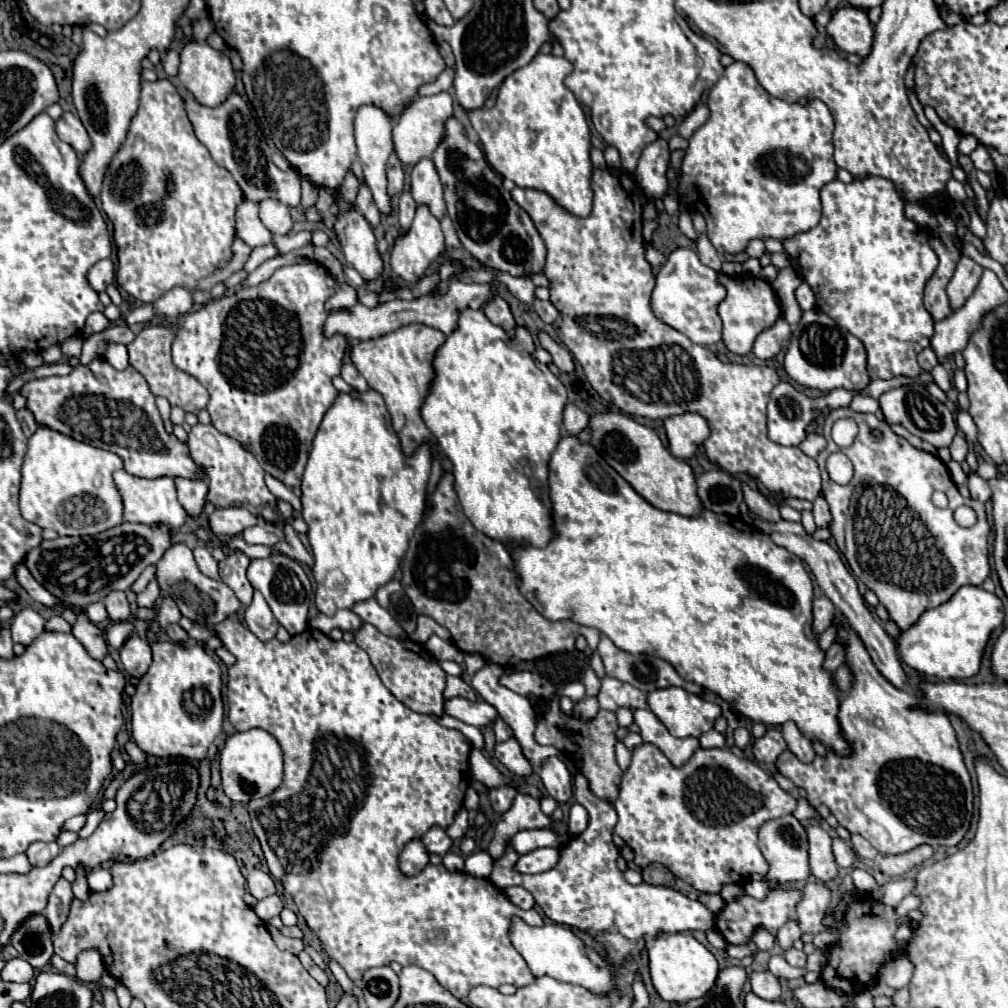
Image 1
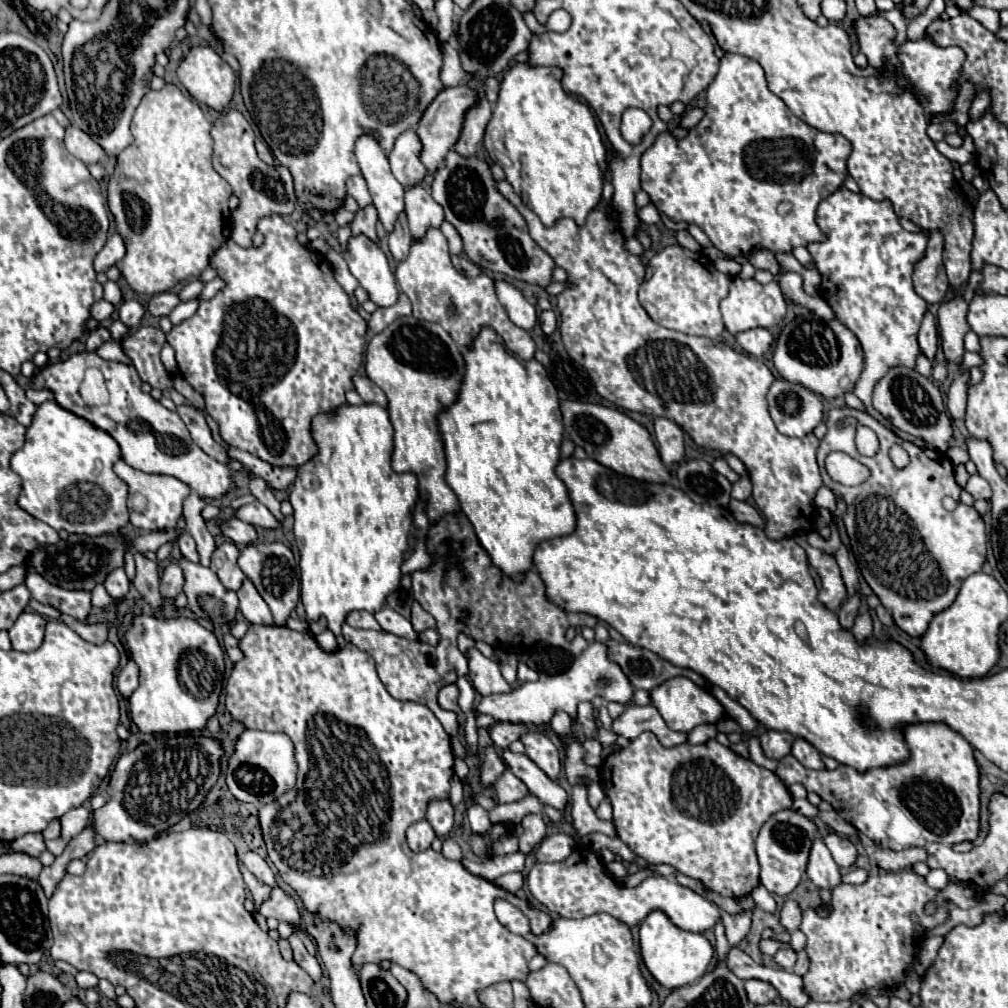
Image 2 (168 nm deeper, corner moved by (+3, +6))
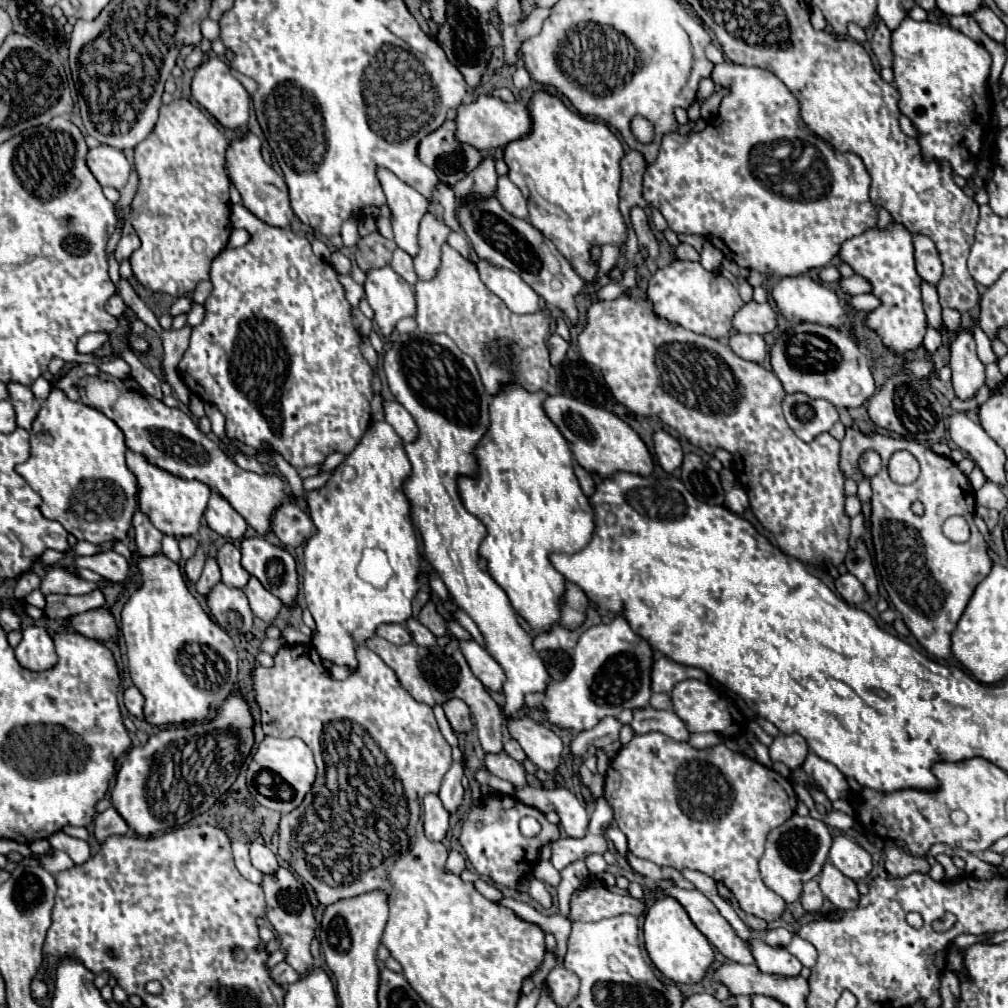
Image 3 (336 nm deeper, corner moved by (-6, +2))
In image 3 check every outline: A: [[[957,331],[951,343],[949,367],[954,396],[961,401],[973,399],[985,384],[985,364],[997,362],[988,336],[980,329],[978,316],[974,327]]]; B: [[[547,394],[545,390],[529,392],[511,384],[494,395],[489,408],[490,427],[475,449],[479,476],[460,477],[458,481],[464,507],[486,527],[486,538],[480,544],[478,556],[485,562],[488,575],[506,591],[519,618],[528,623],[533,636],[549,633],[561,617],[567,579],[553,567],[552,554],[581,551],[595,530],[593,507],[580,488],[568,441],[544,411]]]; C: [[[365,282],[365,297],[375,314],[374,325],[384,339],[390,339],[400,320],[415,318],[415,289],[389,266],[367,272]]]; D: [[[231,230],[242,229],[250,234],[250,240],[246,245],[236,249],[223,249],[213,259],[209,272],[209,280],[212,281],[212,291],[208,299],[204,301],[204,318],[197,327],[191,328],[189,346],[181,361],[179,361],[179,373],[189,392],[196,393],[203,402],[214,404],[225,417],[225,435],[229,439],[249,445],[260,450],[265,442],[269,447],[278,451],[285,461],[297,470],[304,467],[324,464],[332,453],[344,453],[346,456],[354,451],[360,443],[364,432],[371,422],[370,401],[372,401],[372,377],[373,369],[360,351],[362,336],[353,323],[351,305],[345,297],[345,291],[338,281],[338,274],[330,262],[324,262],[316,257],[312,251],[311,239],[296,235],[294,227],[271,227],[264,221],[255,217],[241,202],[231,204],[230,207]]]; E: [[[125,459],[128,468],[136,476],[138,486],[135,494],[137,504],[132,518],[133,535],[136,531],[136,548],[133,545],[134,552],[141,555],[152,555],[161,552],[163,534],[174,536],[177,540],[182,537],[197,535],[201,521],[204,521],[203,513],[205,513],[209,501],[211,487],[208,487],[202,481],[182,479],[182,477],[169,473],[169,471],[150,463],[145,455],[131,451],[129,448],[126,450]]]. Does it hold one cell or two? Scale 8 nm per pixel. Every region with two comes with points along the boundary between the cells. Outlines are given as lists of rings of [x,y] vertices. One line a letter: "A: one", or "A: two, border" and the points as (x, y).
A: two, border (971, 328), (977, 357), (984, 364)
B: one
C: one
D: one
E: two, border (138, 486), (138, 507), (162, 534)

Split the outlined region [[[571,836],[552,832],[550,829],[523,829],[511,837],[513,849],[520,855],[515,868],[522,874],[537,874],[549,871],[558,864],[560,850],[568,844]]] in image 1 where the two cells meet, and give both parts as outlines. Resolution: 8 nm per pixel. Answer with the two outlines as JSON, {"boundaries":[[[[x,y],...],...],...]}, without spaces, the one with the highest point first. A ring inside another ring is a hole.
{"boundaries":[[[[523,829],[511,837],[513,849],[520,855],[527,855],[542,847],[561,849],[568,844],[571,836],[552,832],[550,829]]],[[[554,847],[534,849],[531,853],[518,858],[515,868],[522,874],[537,874],[549,871],[558,864],[560,850]]]]}

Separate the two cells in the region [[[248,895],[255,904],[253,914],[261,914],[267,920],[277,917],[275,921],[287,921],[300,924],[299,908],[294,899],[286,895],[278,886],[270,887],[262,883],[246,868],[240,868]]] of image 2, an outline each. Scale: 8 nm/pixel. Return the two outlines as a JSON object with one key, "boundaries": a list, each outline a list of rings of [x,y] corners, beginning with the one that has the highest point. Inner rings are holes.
{"boundaries":[[[[241,866],[240,871],[244,879],[247,893],[255,904],[253,914],[258,914],[261,904],[263,904],[266,899],[269,899],[269,896],[272,893],[272,888],[259,881],[259,879],[252,875],[246,868]]],[[[278,886],[272,887],[272,893],[269,899],[266,899],[258,914],[265,916],[267,920],[271,917],[277,917],[275,921],[287,921],[300,924],[299,908],[297,907],[294,899],[288,894],[286,895]]]]}

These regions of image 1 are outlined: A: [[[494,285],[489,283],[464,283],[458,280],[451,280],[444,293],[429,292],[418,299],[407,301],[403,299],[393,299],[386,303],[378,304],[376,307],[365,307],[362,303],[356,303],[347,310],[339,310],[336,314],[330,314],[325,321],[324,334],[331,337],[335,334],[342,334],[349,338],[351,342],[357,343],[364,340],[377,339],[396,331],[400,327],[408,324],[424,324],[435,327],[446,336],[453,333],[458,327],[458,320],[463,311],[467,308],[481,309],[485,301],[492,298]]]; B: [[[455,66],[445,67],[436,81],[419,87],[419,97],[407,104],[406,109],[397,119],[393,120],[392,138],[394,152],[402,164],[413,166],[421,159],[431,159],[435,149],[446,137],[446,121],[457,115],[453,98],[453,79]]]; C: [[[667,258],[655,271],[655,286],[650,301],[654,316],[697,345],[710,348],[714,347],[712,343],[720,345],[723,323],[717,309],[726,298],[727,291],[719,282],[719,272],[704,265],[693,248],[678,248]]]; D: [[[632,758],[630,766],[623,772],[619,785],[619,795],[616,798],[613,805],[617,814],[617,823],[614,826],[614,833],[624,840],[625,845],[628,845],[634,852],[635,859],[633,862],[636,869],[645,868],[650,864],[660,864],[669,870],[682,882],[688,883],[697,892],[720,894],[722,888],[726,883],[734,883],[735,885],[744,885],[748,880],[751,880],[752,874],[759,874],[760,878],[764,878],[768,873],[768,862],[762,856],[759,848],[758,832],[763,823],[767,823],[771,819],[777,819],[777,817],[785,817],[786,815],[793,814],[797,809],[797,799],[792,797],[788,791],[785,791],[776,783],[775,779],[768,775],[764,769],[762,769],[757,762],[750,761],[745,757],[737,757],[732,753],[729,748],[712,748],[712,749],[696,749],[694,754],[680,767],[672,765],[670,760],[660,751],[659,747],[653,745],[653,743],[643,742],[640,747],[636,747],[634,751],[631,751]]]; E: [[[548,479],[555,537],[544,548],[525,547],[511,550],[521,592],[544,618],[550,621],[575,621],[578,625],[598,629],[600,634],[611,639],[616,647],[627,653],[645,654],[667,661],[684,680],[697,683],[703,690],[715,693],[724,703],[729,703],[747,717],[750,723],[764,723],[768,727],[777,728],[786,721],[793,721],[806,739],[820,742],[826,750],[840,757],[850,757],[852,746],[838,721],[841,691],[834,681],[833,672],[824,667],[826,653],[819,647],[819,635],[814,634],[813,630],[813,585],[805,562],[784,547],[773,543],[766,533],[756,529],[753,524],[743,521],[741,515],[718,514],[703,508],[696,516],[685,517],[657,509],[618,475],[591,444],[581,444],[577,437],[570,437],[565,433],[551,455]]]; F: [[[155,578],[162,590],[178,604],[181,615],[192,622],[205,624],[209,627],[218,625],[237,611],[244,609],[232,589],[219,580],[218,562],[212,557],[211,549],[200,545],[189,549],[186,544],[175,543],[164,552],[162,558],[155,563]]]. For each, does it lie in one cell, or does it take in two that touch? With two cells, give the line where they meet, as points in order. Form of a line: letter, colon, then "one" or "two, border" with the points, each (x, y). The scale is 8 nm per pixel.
A: one
B: two, border (451, 92), (444, 90), (436, 94), (419, 96)
C: one
D: one
E: one
F: two, border (191, 550), (196, 566), (204, 574), (218, 580)

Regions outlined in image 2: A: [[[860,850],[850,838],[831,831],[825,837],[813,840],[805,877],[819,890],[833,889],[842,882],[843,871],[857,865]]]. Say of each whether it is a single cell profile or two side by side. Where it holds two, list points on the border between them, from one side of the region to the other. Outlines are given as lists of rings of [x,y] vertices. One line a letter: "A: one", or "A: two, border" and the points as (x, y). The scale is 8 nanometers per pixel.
A: two, border (822, 837), (824, 845), (842, 871)

